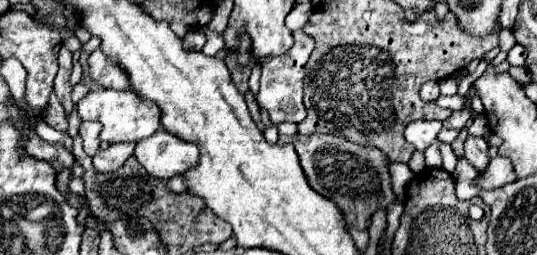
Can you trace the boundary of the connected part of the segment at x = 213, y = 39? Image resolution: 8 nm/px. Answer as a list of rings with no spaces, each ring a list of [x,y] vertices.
[[[206,24],[202,30],[204,30],[204,34],[206,34],[206,44],[204,44],[202,52],[208,54],[208,56],[218,54],[218,50],[224,48],[224,36],[222,36],[220,32],[212,32],[212,30],[208,28],[208,24]]]

